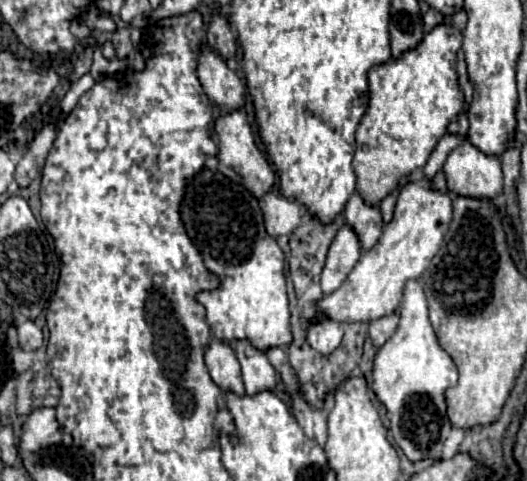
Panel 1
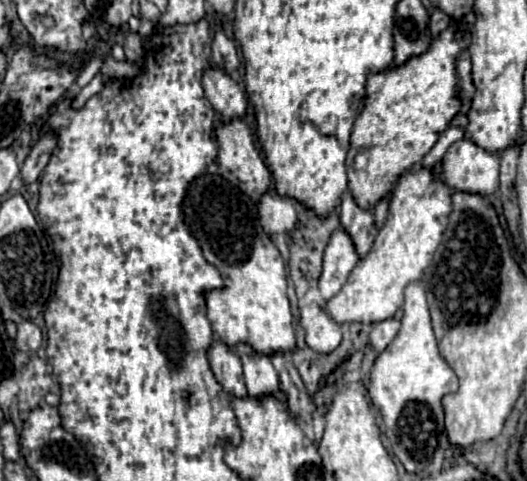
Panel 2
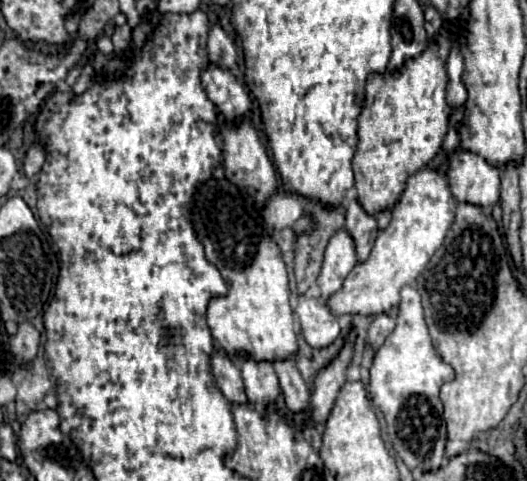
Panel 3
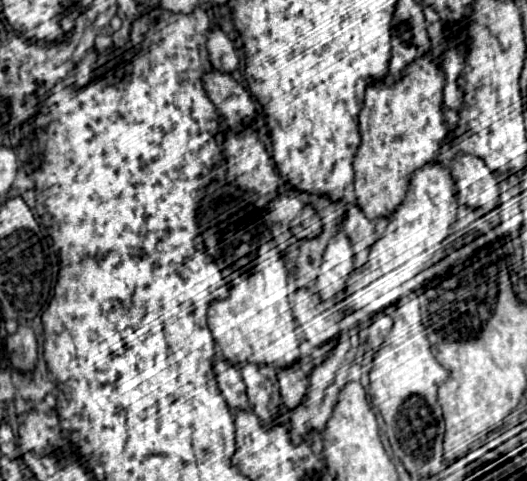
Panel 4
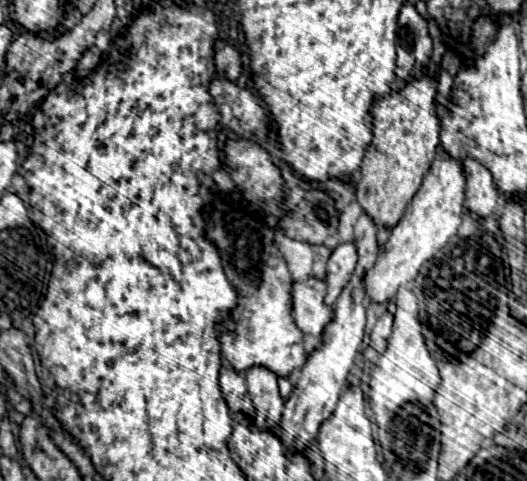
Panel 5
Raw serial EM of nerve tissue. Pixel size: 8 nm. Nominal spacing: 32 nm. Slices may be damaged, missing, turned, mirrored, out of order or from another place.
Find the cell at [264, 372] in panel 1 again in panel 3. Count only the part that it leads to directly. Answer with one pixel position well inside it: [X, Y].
[262, 384]

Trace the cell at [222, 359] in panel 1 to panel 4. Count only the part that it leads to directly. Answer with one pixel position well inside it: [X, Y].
[229, 379]

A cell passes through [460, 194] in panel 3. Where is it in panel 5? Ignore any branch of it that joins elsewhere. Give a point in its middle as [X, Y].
[481, 197]

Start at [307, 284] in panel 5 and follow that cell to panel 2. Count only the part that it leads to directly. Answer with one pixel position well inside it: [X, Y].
[322, 335]

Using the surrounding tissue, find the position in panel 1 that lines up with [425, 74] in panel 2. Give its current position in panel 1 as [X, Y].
[421, 74]

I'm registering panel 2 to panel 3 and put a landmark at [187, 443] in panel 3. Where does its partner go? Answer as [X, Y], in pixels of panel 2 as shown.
[191, 442]

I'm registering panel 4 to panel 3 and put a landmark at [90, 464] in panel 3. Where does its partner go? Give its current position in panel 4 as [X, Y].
[90, 464]

